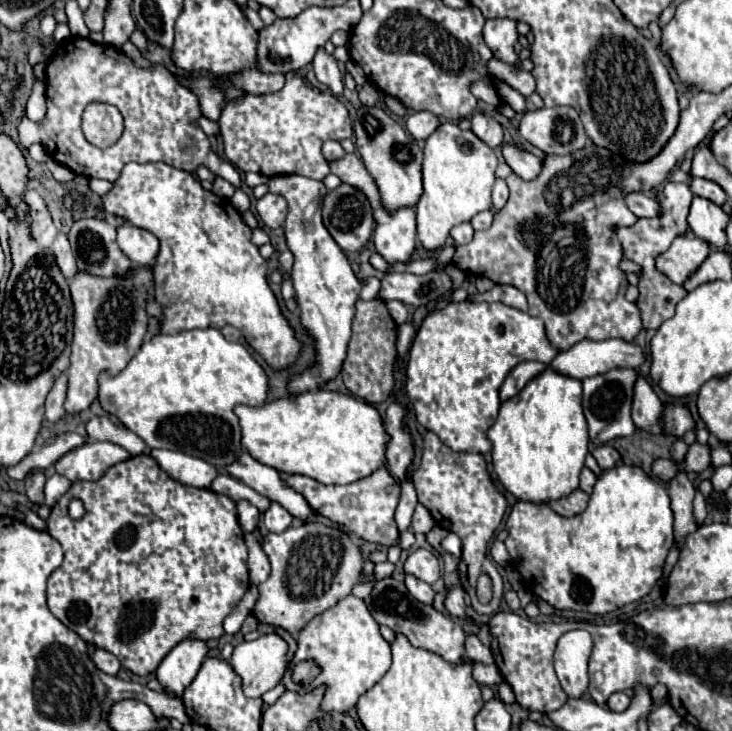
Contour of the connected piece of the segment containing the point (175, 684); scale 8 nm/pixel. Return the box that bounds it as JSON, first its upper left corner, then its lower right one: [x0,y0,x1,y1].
[157,640,209,696]

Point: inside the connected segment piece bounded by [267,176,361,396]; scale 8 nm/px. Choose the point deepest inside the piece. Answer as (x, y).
(326, 288)

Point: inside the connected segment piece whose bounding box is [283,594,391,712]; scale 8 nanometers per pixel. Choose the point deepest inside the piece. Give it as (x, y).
(345, 642)

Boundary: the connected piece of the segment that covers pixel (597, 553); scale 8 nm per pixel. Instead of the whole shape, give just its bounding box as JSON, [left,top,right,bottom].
[505,464,675,614]

